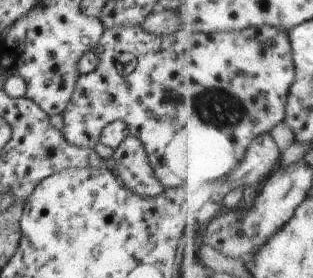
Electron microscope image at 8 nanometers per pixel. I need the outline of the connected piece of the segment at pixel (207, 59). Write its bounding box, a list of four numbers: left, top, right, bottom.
[61,25,296,188]

